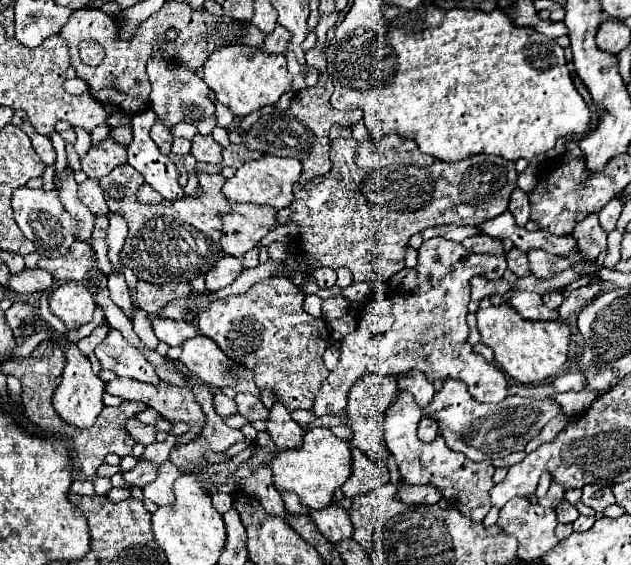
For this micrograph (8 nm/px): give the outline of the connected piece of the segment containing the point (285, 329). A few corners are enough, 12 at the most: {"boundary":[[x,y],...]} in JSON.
{"boundary":[[290,278],[212,302],[200,334],[288,412],[328,376],[326,320]]}

